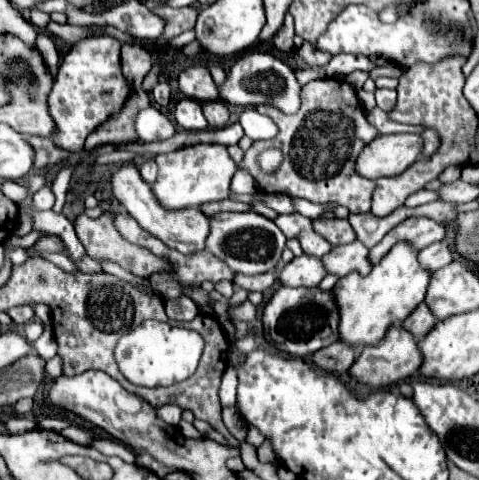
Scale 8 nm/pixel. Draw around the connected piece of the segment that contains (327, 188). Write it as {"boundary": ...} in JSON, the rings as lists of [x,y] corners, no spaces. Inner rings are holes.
{"boundary":[[[317,79],[307,83],[301,89],[301,109],[293,115],[279,113],[279,109],[273,109],[273,105],[259,105],[255,109],[271,117],[279,127],[277,137],[269,141],[253,141],[241,163],[237,163],[239,169],[245,169],[255,177],[261,191],[303,197],[321,205],[337,203],[347,207],[349,213],[367,213],[371,209],[375,181],[359,177],[355,173],[355,161],[361,149],[381,133],[367,121],[365,109],[361,107],[355,89],[347,81]],[[271,145],[283,151],[285,161],[275,175],[265,175],[255,165],[255,155]]]}

